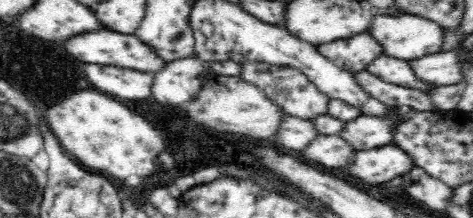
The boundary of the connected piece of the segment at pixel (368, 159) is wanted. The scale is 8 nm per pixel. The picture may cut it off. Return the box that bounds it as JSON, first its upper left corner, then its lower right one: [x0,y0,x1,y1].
[343,144,418,185]

